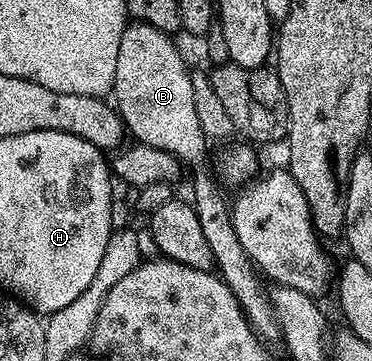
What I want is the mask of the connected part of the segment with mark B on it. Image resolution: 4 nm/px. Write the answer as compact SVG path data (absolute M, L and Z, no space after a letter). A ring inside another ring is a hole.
M142 21L127 24L124 35L120 35L120 52L116 55L113 104L126 124L127 134L135 142L156 147L160 151L168 151L178 158L179 162L186 164L187 161L194 168L192 204L200 219L204 239L208 239L208 247L212 247L216 272L230 288L232 295L236 295L255 333L267 343L281 342L282 332L270 302L267 286L262 286L263 278L254 268L244 247L240 247L240 239L236 239L228 197L226 201L225 195L222 194L223 186L212 176L211 166L209 169L202 162L206 157L208 140L196 117L195 104L192 103L191 70L186 67L181 51L174 46L174 40L171 34L162 33Z

